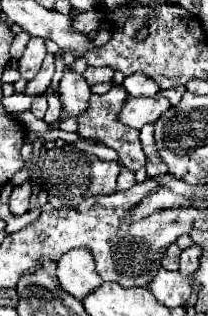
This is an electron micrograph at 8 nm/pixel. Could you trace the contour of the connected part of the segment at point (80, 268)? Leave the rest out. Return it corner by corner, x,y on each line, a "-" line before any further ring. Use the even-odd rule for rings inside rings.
73,249
65,253
59,259
57,277
61,289
75,299
83,299
99,285
103,285
103,279
95,271
95,259
89,249

